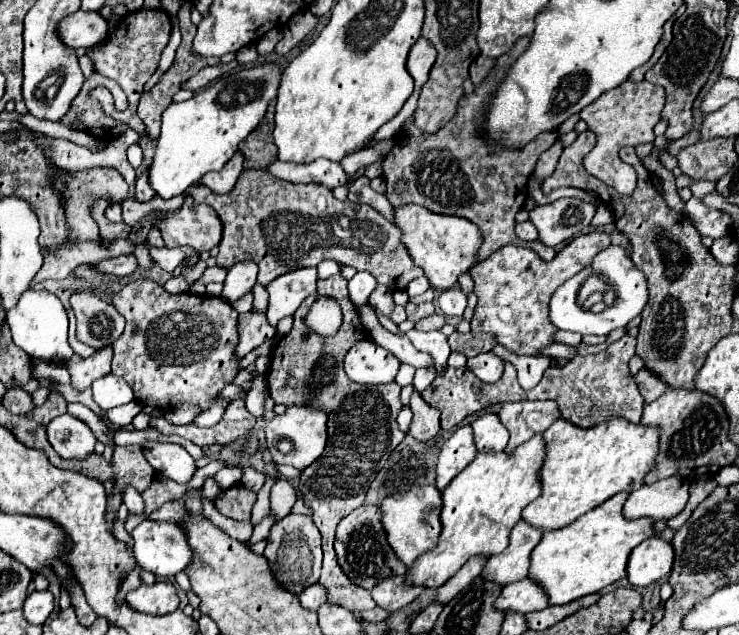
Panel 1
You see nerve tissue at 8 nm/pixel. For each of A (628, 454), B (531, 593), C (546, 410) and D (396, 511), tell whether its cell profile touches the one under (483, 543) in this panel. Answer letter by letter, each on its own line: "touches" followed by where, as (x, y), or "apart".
A: touches (538, 477)
B: apart
C: touches (520, 444)
D: touches (439, 533)

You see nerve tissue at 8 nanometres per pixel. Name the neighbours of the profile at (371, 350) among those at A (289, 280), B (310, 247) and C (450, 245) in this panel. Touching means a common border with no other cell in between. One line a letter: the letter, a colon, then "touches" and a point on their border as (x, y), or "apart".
A: apart
B: apart
C: apart

